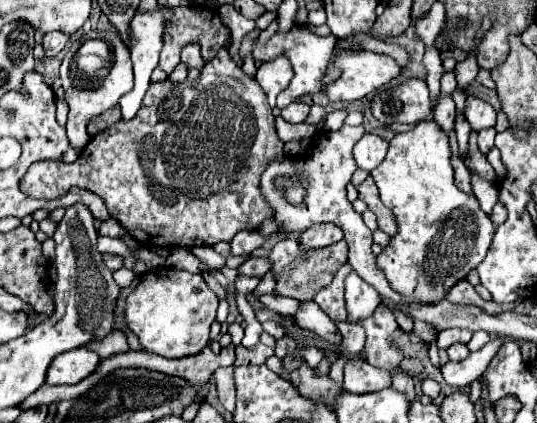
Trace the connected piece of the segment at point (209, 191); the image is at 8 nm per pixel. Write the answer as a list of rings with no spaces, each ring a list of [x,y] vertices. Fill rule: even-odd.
[[[227,50],[223,52],[217,52],[217,56],[213,60],[209,60],[203,68],[201,68],[201,74],[197,80],[183,80],[183,82],[173,82],[173,80],[163,80],[163,82],[155,82],[149,86],[145,98],[143,98],[143,106],[141,106],[141,112],[137,112],[137,116],[129,122],[115,122],[113,126],[107,126],[105,130],[101,130],[97,136],[93,136],[89,140],[89,144],[83,148],[81,156],[77,158],[77,162],[73,164],[57,164],[61,168],[67,168],[63,170],[63,174],[59,174],[59,170],[51,170],[47,168],[47,160],[41,160],[41,162],[35,162],[27,174],[23,176],[21,180],[21,190],[27,194],[27,196],[33,196],[33,198],[43,198],[43,182],[51,182],[53,178],[59,182],[59,178],[65,178],[65,182],[73,182],[73,186],[79,186],[79,188],[85,188],[93,194],[97,194],[99,198],[103,198],[105,206],[107,206],[107,212],[111,216],[115,216],[121,226],[129,232],[131,238],[135,238],[143,248],[193,248],[193,246],[213,246],[217,242],[231,242],[233,236],[239,232],[239,230],[257,230],[261,226],[263,220],[267,218],[273,218],[275,210],[267,204],[265,196],[261,194],[261,186],[259,186],[259,180],[261,180],[261,174],[265,172],[265,168],[273,162],[273,160],[283,160],[283,142],[279,140],[277,132],[275,132],[275,116],[271,114],[271,106],[267,104],[267,96],[263,92],[263,88],[259,86],[259,82],[253,78],[253,76],[247,76],[229,56]]]

